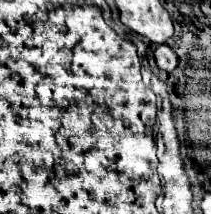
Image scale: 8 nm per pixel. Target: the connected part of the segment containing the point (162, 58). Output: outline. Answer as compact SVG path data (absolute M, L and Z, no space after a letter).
M160 44L160 46L154 50L154 58L156 58L158 68L164 70L164 72L172 72L172 70L176 70L176 66L178 66L178 56L174 54L174 50L172 50L168 44Z

